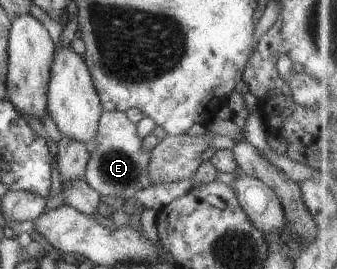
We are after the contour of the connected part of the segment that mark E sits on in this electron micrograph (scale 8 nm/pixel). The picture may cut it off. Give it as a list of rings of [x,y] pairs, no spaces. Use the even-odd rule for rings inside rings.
[[[104,111],[99,120],[97,136],[92,142],[84,180],[100,197],[127,200],[135,197],[139,190],[151,186],[151,152],[143,148],[143,138],[138,135],[136,124],[131,122],[125,113]]]

